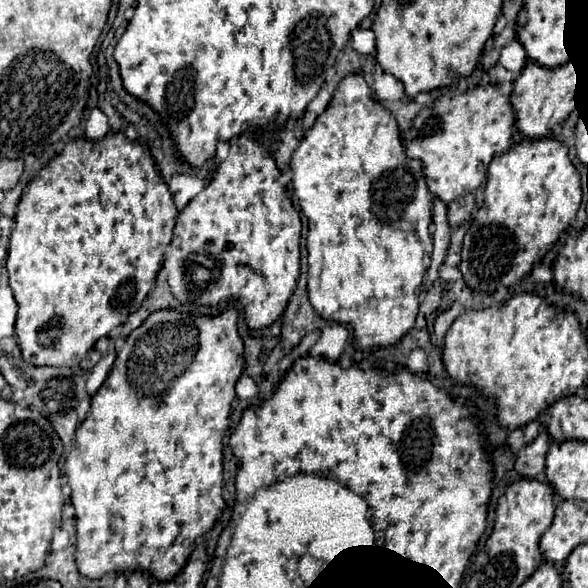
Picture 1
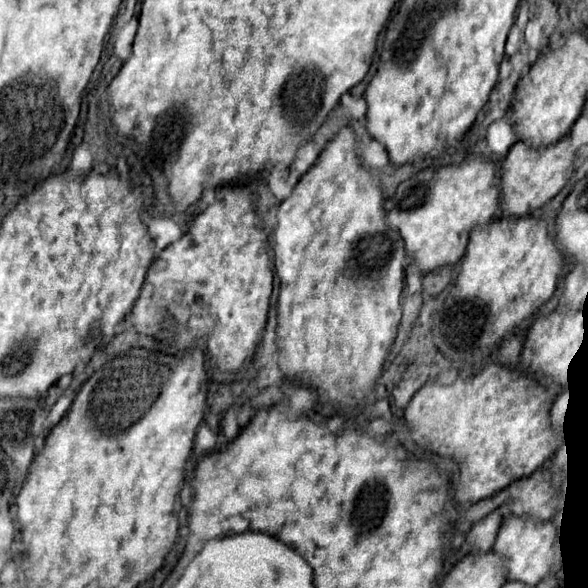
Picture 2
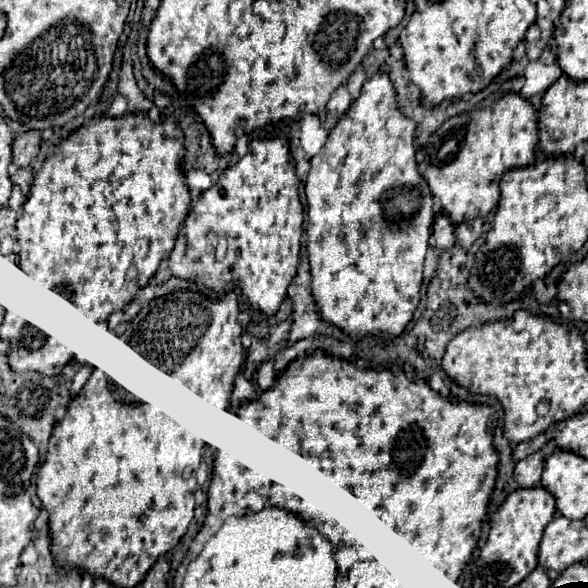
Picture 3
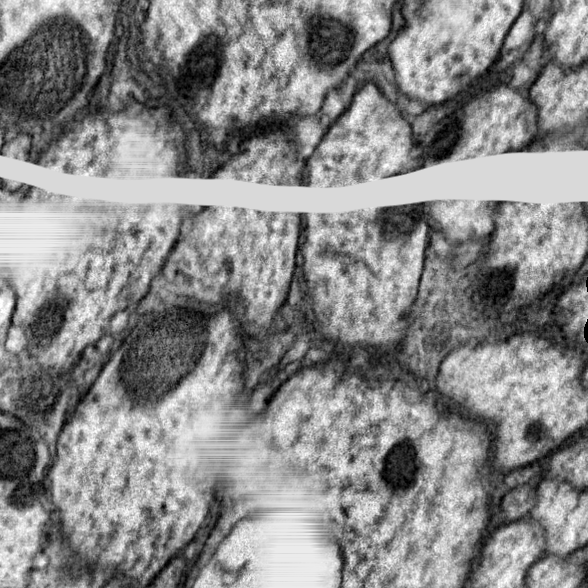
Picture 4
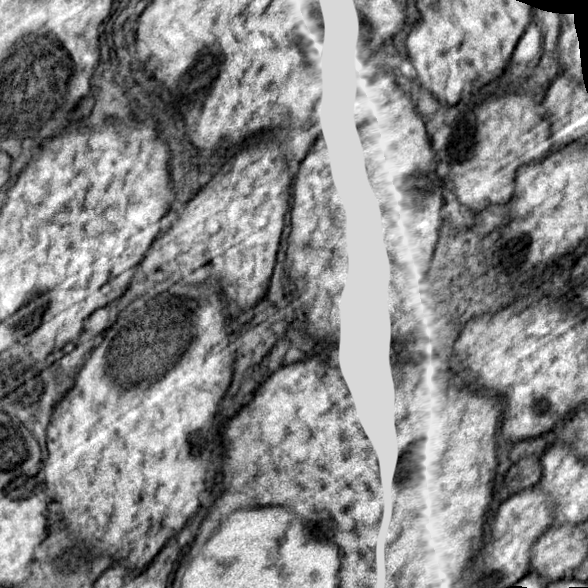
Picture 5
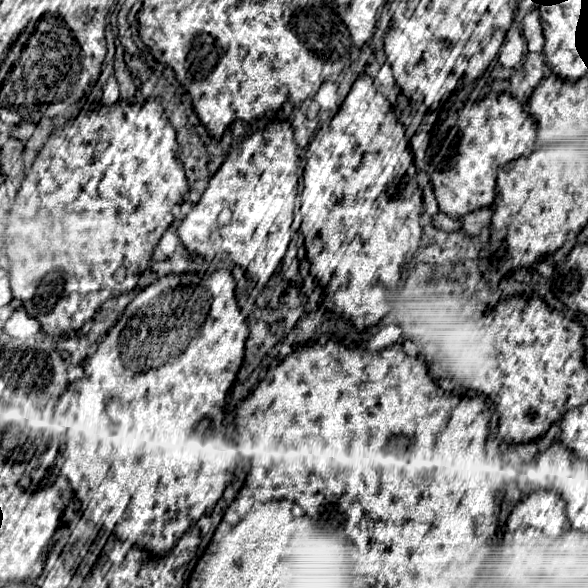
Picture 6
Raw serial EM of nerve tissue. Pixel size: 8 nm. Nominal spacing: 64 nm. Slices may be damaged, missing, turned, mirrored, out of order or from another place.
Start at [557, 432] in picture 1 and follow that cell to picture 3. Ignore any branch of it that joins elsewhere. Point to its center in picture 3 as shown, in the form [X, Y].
[583, 434]

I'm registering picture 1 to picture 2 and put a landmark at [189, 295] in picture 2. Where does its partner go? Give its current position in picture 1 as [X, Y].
[218, 244]

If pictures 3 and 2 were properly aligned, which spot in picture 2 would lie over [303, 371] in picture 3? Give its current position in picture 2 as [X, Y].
[269, 419]

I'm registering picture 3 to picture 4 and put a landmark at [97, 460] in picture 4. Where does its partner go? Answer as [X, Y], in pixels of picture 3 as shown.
[88, 457]

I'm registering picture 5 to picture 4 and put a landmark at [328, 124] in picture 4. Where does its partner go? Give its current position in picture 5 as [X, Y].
[316, 136]

